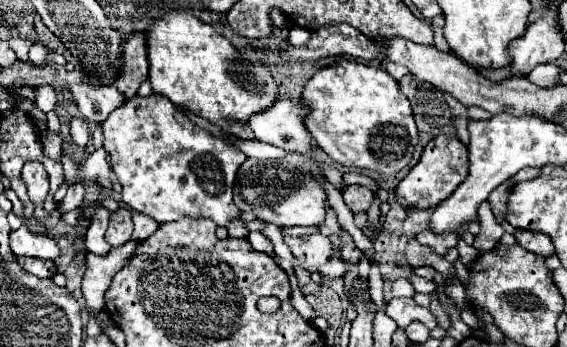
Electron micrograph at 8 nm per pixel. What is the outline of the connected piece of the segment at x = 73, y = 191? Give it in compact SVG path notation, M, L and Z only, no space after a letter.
M75 184L68 188L67 194L65 194L65 198L59 202L59 212L63 214L63 212L72 211L73 208L77 208L77 206L81 206L81 202L83 202L85 198L85 188L82 184Z

